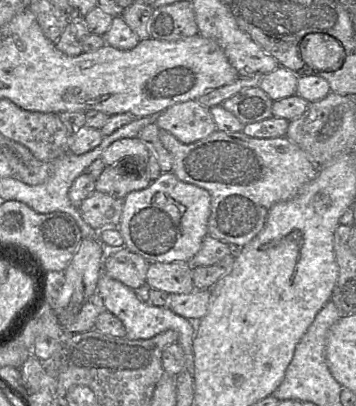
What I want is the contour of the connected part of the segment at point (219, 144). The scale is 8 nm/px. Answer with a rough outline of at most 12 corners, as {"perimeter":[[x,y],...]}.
{"perimeter":[[160,129],[172,172],[240,249],[318,172],[287,137]]}

